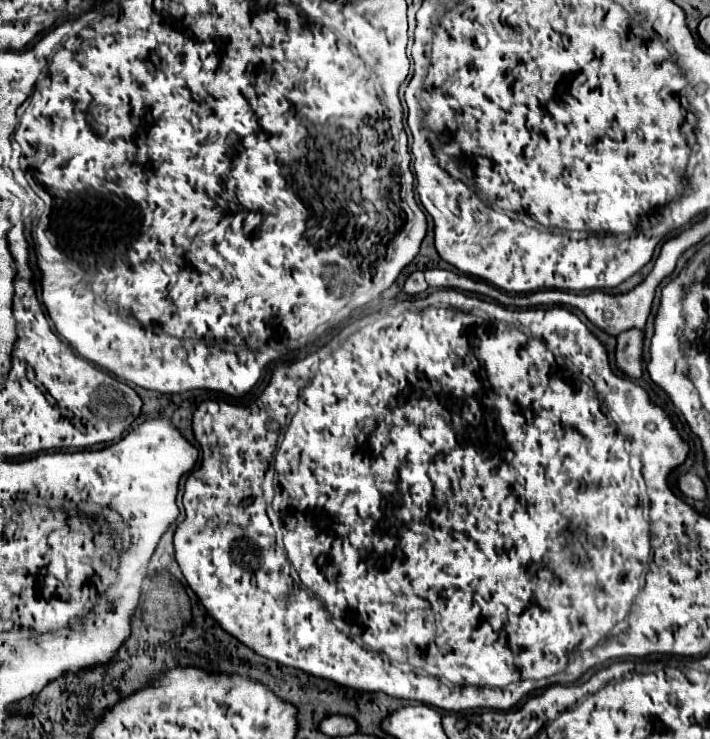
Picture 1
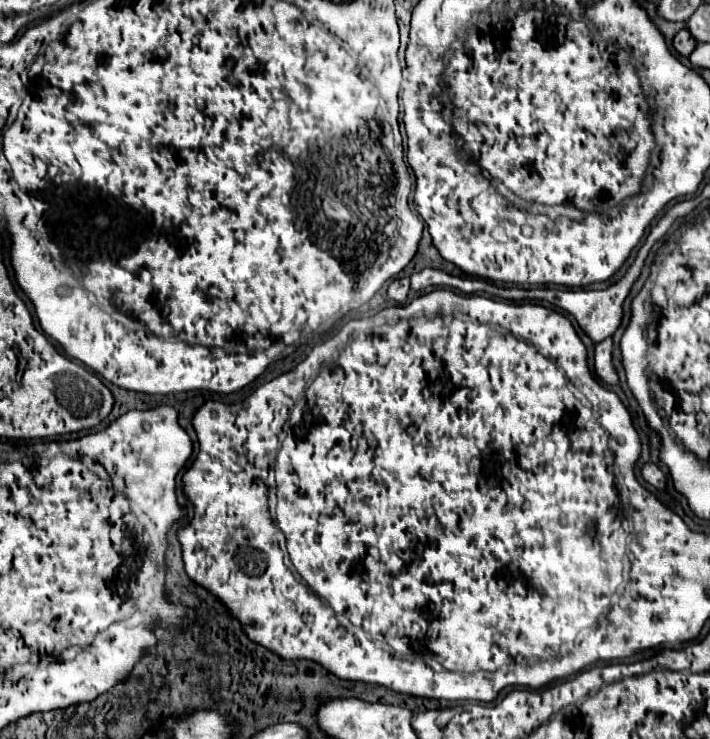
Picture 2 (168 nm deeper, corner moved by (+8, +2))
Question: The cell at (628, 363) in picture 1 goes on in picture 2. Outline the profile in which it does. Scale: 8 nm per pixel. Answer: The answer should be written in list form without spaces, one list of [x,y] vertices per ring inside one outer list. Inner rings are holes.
[[[607,337],[605,341],[597,343],[595,347],[595,373],[607,383],[607,385],[617,385],[619,375],[613,363],[613,337]]]

